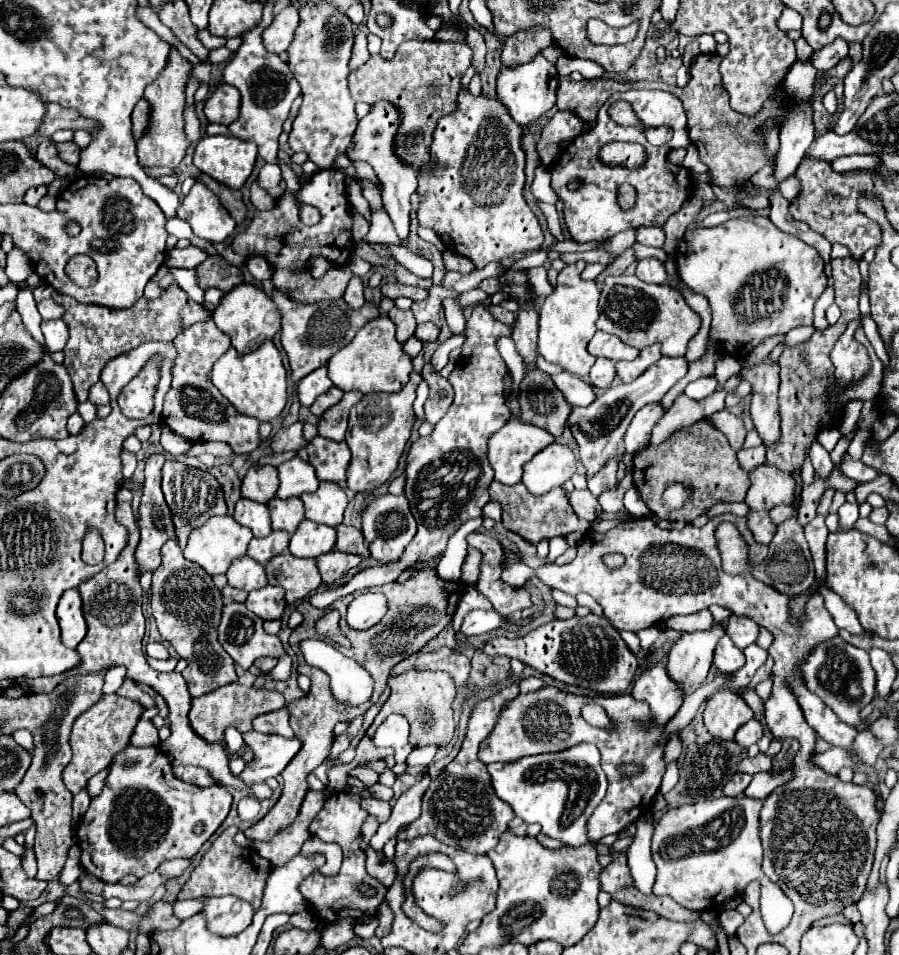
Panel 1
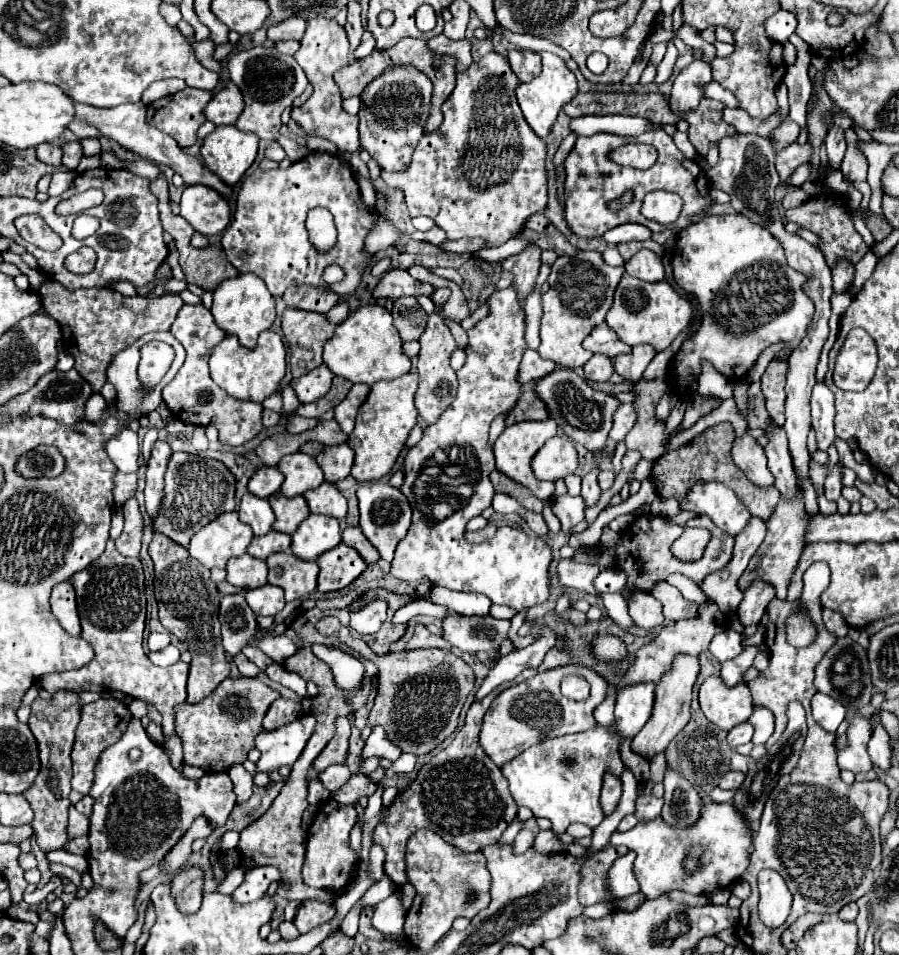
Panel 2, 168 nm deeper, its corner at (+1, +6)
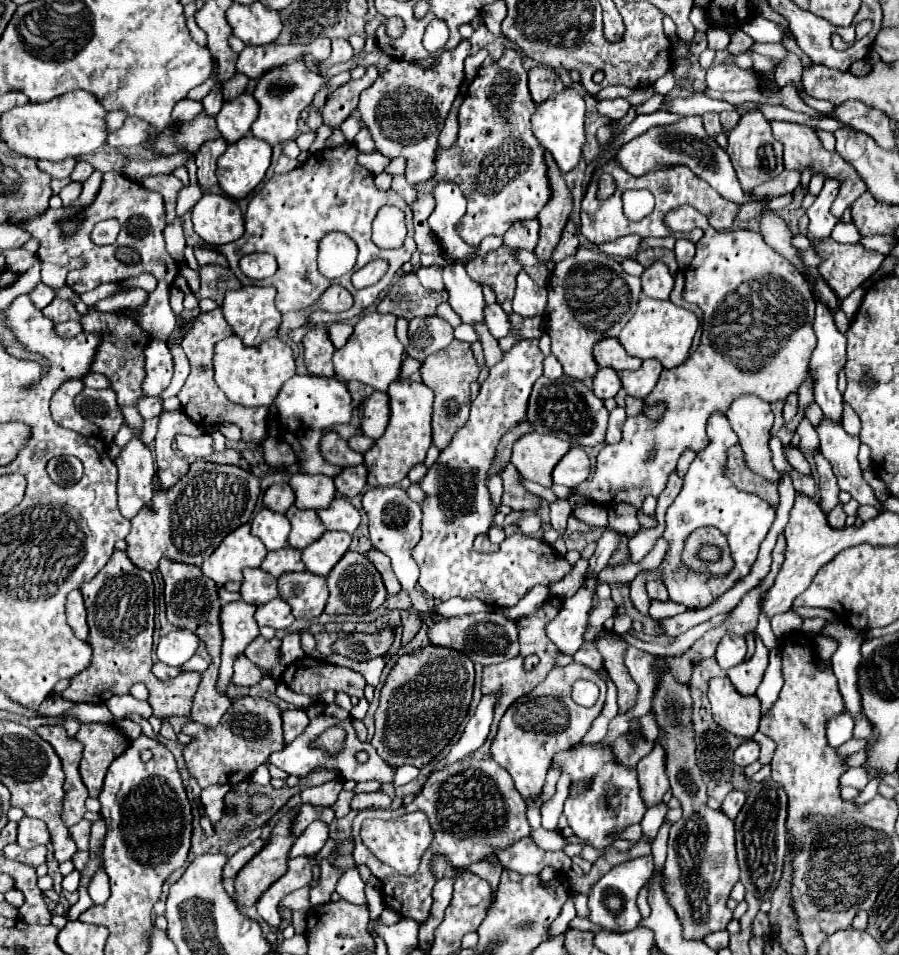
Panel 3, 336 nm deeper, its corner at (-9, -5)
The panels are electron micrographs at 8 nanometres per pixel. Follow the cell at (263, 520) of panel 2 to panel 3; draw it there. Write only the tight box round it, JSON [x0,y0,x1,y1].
[251,508,291,550]

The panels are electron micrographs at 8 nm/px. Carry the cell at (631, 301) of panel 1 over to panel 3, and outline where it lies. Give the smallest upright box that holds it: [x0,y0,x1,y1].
[619,296,699,368]

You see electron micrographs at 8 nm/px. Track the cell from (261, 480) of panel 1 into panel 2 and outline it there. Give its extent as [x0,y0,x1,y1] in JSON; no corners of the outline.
[249,467,283,497]

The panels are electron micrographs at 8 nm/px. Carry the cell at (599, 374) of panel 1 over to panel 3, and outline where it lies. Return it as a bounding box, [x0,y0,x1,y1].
[593,368,621,400]

